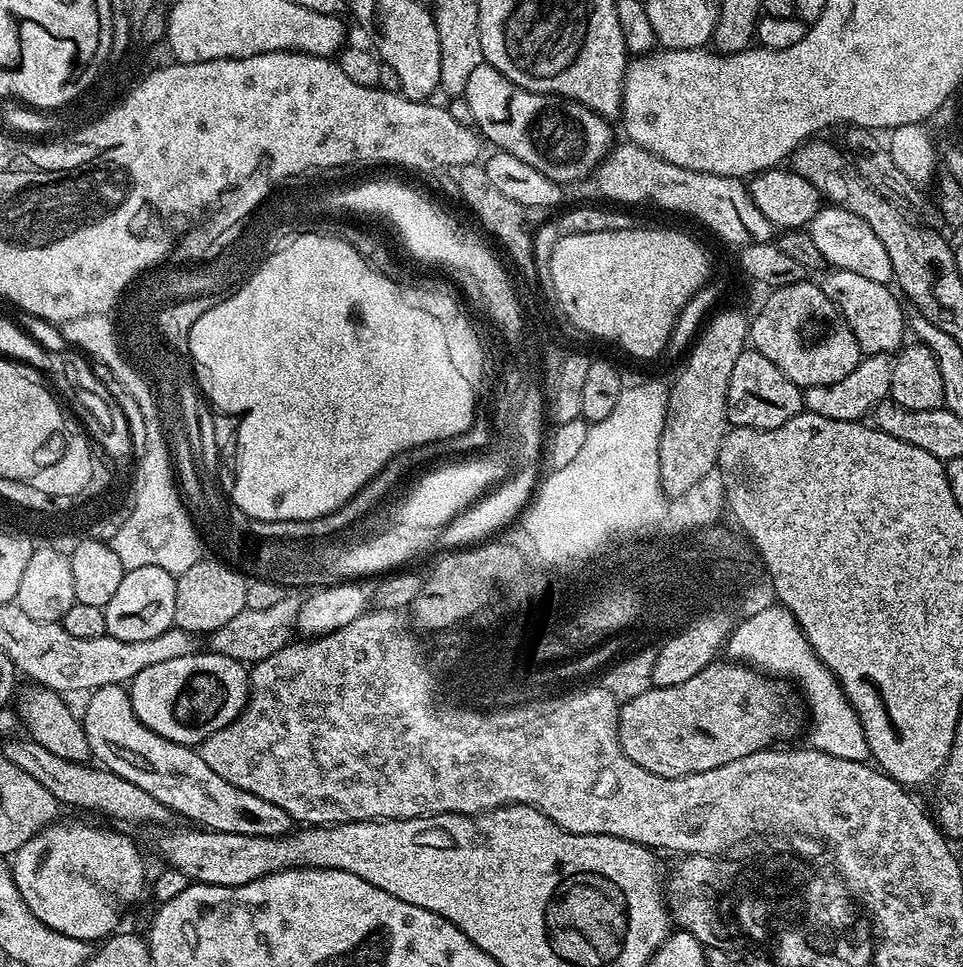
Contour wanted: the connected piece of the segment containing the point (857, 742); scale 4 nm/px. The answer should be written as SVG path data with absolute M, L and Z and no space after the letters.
M821 661L816 664L816 668L808 668L808 664L804 664L804 679L798 682L798 688L802 696L802 691L804 691L804 696L808 699L808 708L812 711L813 724L812 729L808 732L807 743L811 747L817 748L819 752L830 754L834 758L846 758L850 762L867 761L869 759L868 743L866 734L862 730L862 722L858 722L858 714L854 714L854 706L850 706L842 686L834 678L832 671Z

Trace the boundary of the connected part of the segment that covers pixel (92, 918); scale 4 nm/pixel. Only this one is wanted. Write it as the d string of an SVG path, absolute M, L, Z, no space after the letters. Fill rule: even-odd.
M53 822L48 827L42 829L34 838L30 838L30 842L26 842L26 846L19 848L11 857L12 877L18 886L18 890L22 894L22 898L26 902L26 906L30 906L30 910L42 922L46 922L46 926L50 926L50 930L58 930L58 934L66 934L70 938L78 938L89 942L100 942L105 938L113 935L121 927L120 919L128 912L128 907L139 898L145 895L146 881L144 878L144 861L145 853L140 853L140 848L128 836L123 836L120 832L115 832L112 828L99 828L96 824L60 824L61 822Z

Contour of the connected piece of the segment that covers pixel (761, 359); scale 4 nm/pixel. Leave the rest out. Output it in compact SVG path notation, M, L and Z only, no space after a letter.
M745 350L738 354L734 368L730 370L728 382L728 422L737 428L773 428L782 426L782 422L790 422L800 412L805 411L802 389L770 358L766 358L755 350Z

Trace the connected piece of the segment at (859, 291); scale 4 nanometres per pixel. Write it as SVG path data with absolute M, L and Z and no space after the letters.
M841 268L828 270L824 277L819 277L818 283L828 301L843 316L848 329L860 344L861 353L892 354L901 347L905 339L904 332L906 336L906 316L904 320L904 308L900 305L901 297L895 291L892 293L888 284L870 282L870 278L854 274L854 270Z

